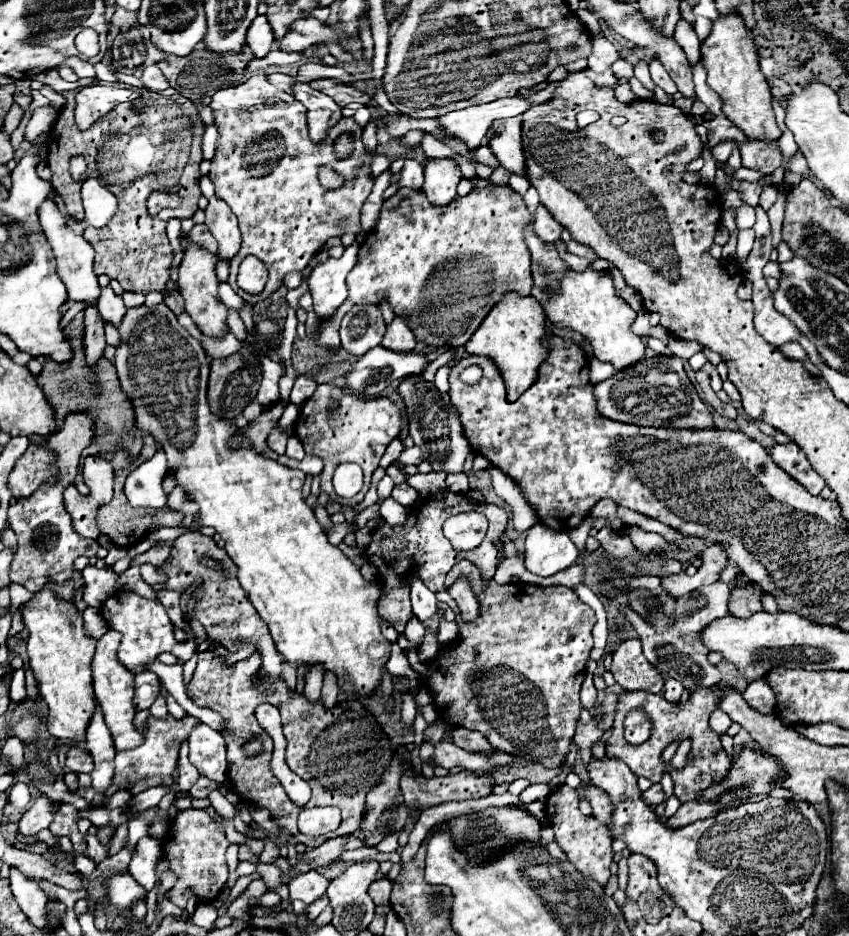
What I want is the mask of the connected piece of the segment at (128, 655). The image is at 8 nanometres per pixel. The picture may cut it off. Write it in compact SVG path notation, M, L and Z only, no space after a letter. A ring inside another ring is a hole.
M118 592L118 594L110 596L102 606L102 616L112 630L122 634L122 642L118 646L118 660L122 662L122 666L132 670L134 674L142 672L144 666L152 664L156 660L156 656L162 652L170 652L176 658L188 658L190 654L186 648L196 648L196 644L178 642L174 638L172 620L168 618L168 614L160 602L146 600L134 592Z

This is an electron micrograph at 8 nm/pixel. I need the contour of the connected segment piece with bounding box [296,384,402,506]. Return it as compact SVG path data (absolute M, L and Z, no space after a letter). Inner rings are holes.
M320 384L312 398L308 398L300 406L300 416L296 420L296 434L306 450L306 454L314 454L324 460L324 472L320 474L322 492L326 492L332 500L340 502L342 506L356 506L362 502L364 494L370 488L370 478L374 470L380 466L380 458L386 452L388 444L398 438L402 430L402 414L400 408L390 398L376 398L376 400L356 400L354 396L346 394L334 384ZM338 400L338 408L332 408L332 402ZM344 462L356 462L364 468L364 488L352 498L344 500L336 496L332 488L332 474Z

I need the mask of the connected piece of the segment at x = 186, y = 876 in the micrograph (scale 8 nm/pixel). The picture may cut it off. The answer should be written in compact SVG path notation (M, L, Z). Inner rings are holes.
M180 810L174 818L168 838L162 842L164 858L170 862L170 870L176 874L176 884L168 892L168 898L180 908L186 910L184 892L192 890L192 894L200 902L214 902L228 880L228 864L226 864L226 848L230 842L226 840L224 830L218 828L214 818L208 816L204 810Z

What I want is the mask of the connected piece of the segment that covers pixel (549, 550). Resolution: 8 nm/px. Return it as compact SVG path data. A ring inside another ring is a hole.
M544 524L530 528L526 536L526 570L536 576L552 576L572 566L578 550L566 532L554 532Z

